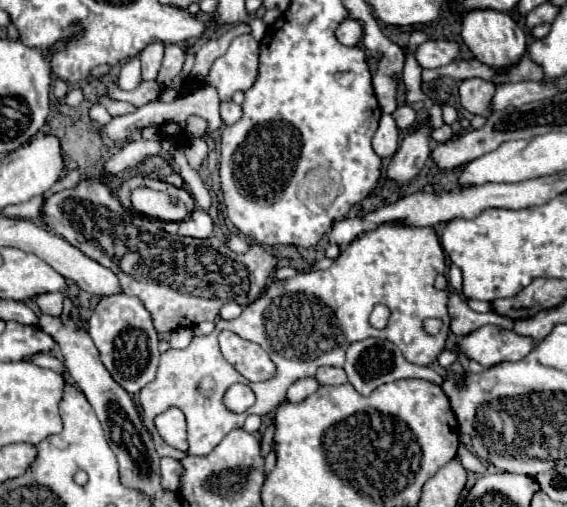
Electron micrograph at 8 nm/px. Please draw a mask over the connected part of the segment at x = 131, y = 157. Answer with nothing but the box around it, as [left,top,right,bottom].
[104,139,164,175]

